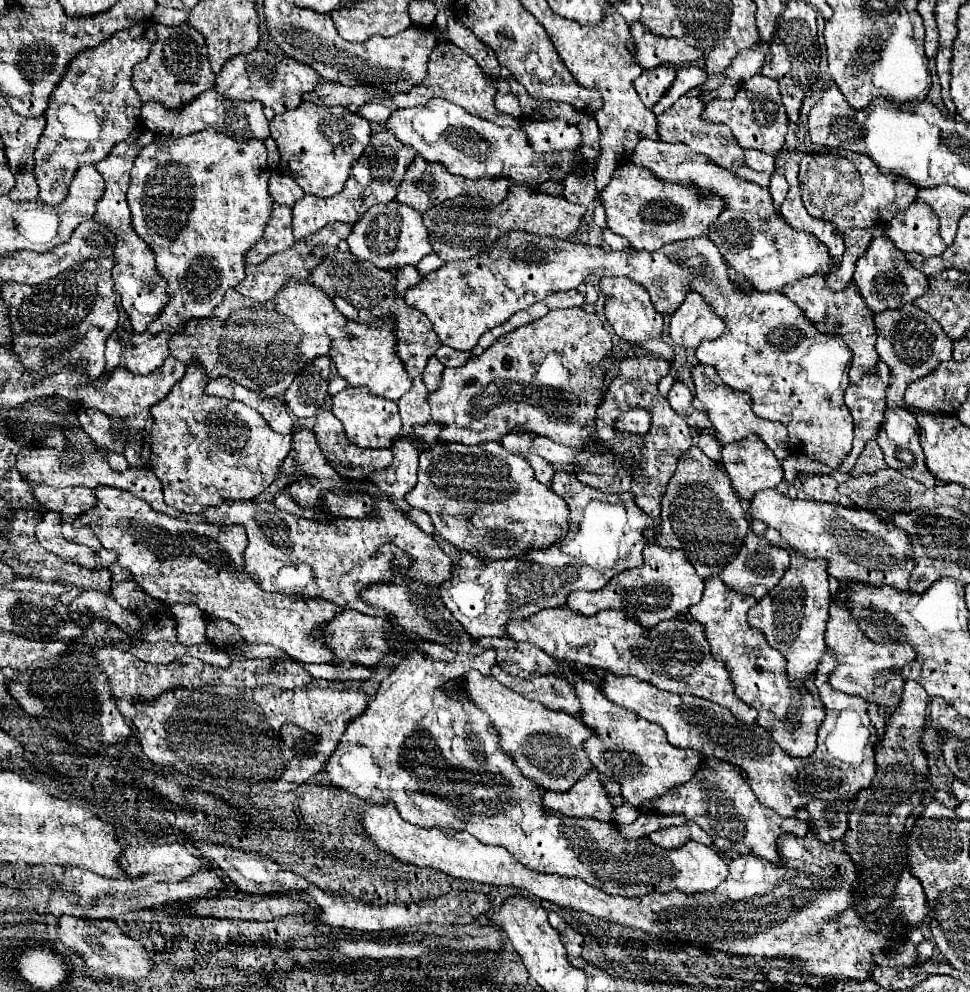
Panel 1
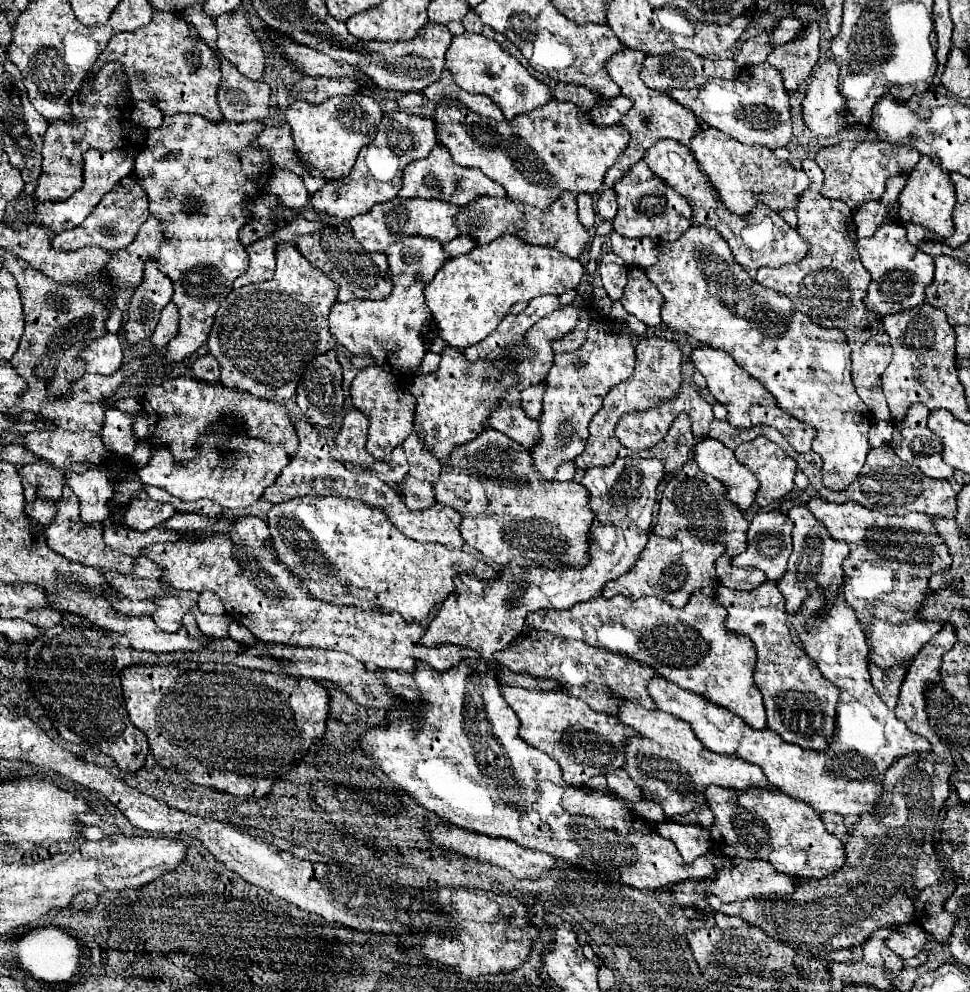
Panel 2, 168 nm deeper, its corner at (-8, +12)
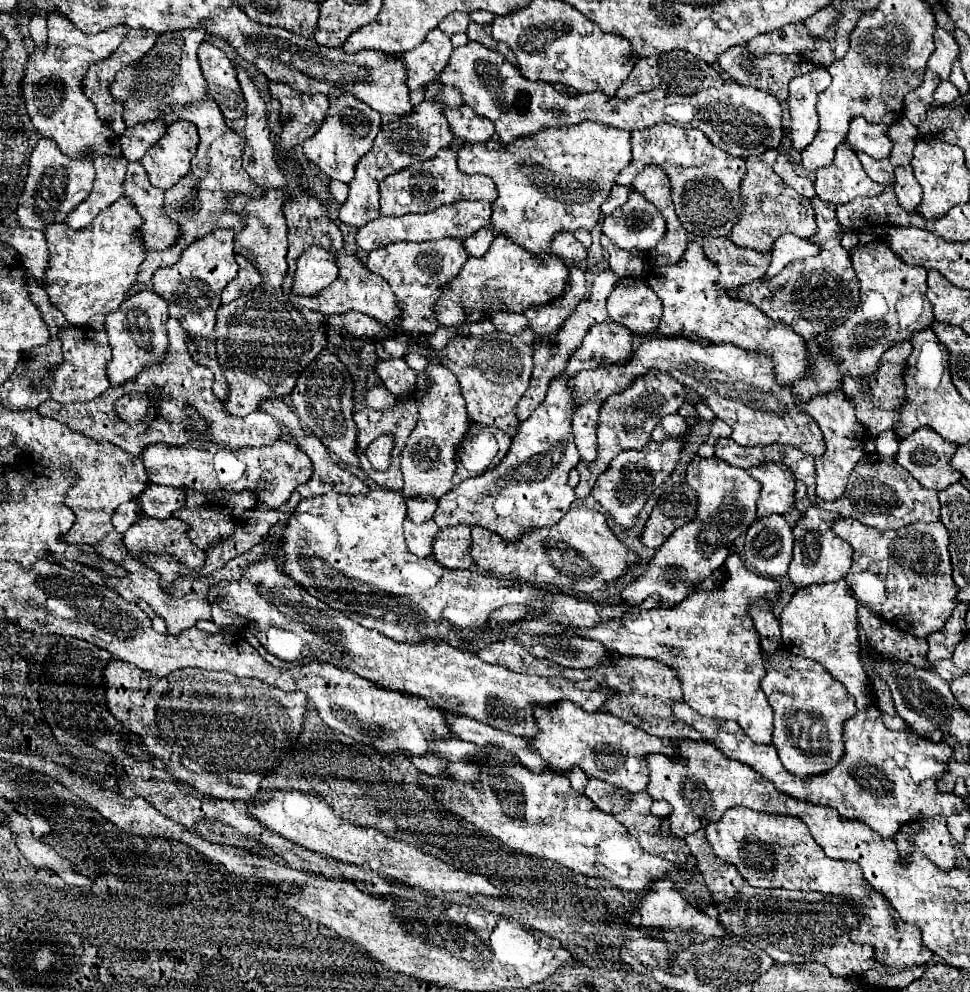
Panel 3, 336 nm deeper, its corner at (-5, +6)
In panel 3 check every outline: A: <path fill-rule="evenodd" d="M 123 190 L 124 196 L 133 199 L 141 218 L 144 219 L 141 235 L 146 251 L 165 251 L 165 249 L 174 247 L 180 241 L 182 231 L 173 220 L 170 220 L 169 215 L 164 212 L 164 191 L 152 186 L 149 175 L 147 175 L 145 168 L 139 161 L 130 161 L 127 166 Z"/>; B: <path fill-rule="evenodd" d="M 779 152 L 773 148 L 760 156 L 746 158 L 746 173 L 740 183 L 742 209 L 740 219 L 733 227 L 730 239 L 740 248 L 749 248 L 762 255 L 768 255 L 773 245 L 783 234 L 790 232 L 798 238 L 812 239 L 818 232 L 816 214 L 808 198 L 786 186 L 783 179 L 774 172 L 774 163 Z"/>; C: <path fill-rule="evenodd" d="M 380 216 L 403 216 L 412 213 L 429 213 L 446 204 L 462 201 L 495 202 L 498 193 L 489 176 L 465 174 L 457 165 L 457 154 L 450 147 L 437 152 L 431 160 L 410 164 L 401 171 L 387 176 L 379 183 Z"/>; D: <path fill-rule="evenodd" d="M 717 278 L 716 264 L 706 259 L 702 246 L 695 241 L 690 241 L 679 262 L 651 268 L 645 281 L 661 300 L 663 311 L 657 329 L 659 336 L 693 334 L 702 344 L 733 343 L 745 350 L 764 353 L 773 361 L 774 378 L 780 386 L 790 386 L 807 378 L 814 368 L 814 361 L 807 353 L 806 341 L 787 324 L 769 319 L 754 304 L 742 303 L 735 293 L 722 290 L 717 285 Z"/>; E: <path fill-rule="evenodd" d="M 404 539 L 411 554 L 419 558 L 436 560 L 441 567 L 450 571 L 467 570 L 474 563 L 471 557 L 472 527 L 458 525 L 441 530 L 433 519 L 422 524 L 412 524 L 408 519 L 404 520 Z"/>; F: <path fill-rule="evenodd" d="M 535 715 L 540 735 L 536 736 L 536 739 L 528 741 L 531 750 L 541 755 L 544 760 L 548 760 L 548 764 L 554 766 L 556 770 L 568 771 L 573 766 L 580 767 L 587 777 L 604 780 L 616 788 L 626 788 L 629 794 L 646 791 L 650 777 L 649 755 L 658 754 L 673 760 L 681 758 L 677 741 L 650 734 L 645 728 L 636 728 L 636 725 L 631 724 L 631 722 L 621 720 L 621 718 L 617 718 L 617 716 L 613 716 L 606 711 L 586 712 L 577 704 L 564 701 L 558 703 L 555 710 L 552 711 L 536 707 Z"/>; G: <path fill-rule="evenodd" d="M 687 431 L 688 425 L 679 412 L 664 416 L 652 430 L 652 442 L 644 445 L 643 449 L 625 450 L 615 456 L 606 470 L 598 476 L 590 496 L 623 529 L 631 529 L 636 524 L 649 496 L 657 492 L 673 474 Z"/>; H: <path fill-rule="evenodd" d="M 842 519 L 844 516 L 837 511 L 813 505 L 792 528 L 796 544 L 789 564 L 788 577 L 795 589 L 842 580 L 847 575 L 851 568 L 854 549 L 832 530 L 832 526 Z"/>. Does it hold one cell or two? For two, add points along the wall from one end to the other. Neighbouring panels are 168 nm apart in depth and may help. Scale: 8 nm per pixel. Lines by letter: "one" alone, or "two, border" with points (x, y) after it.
A: one
B: one
C: one
D: one
E: two, border (439, 528), (432, 542), (434, 558)
F: one
G: two, border (685, 436), (677, 438), (669, 436), (660, 441), (653, 440)
H: one

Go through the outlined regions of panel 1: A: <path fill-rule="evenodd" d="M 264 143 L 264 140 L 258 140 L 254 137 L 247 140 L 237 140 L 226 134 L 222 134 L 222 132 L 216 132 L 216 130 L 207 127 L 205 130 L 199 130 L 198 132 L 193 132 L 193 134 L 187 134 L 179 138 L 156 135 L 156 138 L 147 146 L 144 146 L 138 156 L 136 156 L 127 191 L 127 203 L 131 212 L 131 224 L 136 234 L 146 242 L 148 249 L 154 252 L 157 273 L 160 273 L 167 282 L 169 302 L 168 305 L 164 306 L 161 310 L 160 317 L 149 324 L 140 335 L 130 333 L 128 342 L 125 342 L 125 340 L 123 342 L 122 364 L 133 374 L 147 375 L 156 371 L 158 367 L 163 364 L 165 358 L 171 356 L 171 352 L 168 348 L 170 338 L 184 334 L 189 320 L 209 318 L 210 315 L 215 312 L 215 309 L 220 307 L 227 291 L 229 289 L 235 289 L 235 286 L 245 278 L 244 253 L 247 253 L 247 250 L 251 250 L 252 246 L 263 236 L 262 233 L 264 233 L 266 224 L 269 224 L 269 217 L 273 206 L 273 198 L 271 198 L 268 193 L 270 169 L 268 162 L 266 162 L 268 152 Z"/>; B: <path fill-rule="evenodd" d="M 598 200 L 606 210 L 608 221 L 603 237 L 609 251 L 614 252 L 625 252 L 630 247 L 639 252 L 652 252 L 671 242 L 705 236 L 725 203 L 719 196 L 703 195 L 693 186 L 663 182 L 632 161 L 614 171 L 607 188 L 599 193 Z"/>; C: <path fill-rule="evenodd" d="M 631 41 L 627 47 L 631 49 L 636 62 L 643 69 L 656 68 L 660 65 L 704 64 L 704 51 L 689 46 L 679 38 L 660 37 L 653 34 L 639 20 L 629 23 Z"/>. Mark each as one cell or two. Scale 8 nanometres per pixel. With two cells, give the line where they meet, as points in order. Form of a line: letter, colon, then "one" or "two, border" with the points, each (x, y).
A: one
B: two, border (607, 229), (622, 236), (630, 246)
C: one

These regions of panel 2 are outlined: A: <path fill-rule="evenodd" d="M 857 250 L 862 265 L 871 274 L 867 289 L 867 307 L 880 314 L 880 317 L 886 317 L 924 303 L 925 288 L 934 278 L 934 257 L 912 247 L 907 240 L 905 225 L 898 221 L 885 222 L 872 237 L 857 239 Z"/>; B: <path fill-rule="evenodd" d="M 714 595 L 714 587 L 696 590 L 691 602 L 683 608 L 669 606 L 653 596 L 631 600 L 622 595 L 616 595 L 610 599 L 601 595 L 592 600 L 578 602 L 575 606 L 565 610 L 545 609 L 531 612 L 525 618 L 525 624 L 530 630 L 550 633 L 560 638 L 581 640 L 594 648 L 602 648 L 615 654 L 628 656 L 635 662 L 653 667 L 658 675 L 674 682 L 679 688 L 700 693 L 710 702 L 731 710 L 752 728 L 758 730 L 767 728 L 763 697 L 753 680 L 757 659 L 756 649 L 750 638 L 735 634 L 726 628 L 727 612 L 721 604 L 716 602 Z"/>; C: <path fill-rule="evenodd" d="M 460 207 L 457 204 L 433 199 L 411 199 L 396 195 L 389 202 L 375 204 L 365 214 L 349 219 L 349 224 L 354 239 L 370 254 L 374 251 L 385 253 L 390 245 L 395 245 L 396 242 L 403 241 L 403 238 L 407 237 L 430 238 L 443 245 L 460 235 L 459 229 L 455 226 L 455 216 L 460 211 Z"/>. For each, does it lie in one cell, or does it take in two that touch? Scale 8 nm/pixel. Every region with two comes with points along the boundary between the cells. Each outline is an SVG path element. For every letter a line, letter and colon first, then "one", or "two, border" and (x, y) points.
A: one
B: one
C: one

